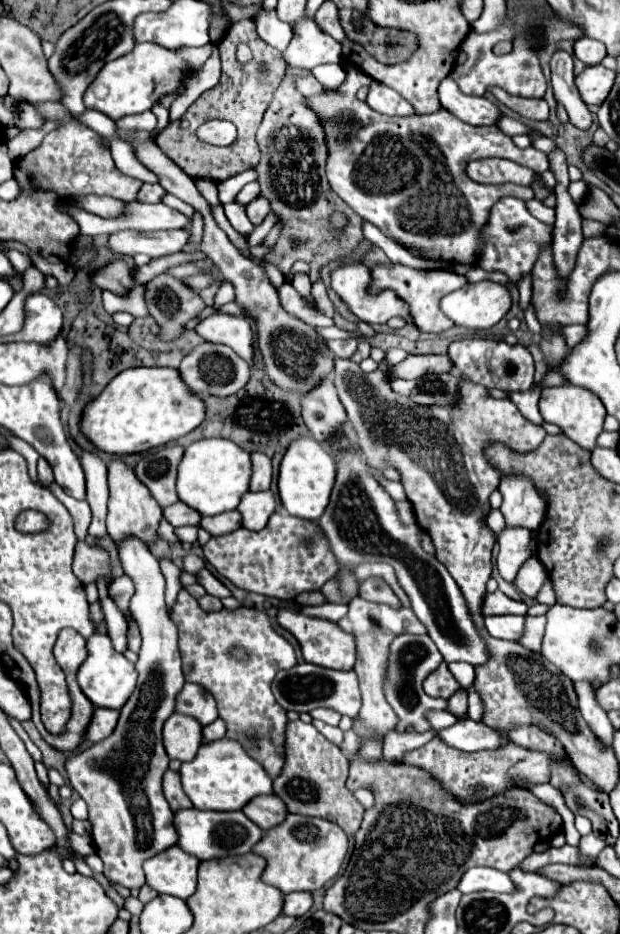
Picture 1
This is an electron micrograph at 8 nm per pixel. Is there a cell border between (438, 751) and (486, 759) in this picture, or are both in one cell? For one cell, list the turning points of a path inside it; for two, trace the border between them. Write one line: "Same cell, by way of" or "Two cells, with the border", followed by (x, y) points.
Same cell, by way of (462, 763)

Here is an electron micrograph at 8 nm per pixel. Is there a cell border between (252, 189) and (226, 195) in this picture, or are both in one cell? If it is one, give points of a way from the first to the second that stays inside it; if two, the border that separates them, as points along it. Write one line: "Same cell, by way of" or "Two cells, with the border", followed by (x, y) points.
Two cells, with the border (235, 202), (236, 195), (241, 191), (241, 188), (243, 188), (245, 184), (248, 184), (252, 181), (258, 181)

